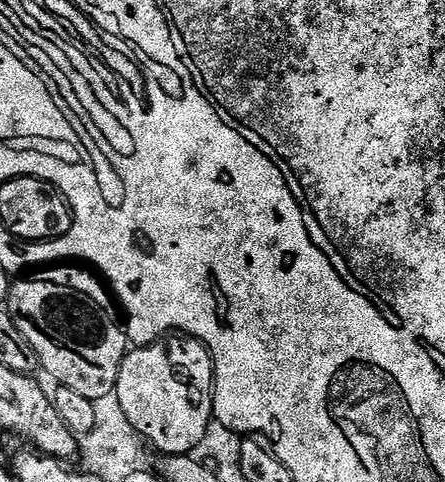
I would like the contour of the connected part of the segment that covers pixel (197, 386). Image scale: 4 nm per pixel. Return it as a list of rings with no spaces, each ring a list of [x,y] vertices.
[[[166,335],[151,345],[130,348],[126,353],[116,392],[131,427],[144,440],[149,440],[161,455],[189,455],[207,435],[207,425],[213,416],[213,356],[202,341],[188,335]]]

